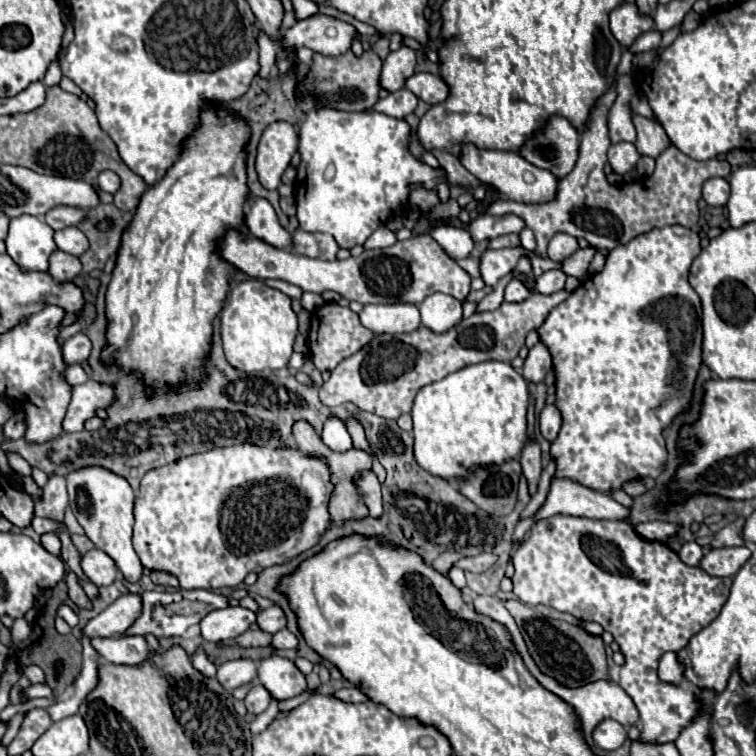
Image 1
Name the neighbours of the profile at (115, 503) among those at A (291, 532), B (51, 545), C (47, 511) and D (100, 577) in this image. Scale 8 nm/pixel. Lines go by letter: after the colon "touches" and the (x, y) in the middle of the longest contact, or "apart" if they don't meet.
A: touches (132, 532)
B: apart
C: touches (66, 490)
D: touches (109, 557)

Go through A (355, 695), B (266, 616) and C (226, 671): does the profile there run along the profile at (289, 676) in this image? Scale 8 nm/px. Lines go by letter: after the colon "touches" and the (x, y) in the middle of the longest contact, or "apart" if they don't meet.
A: apart
B: apart
C: touches (256, 672)

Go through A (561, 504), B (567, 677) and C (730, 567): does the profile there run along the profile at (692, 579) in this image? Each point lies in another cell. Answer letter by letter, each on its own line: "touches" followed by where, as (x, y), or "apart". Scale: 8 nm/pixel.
A: touches (581, 516)
B: touches (527, 603)
C: touches (713, 575)

